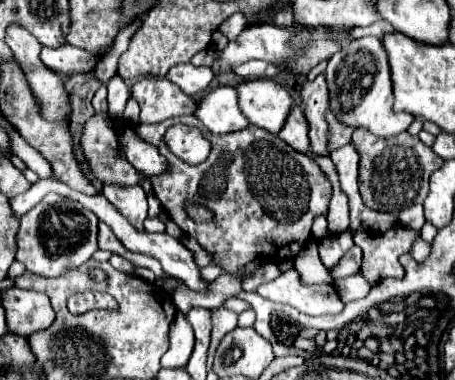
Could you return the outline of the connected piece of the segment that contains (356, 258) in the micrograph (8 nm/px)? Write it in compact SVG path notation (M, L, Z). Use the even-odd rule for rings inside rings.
M351 247L351 249L343 255L343 259L341 259L335 267L329 269L329 273L331 273L333 279L349 277L349 275L359 273L359 265L361 265L361 251L359 251L359 247Z

